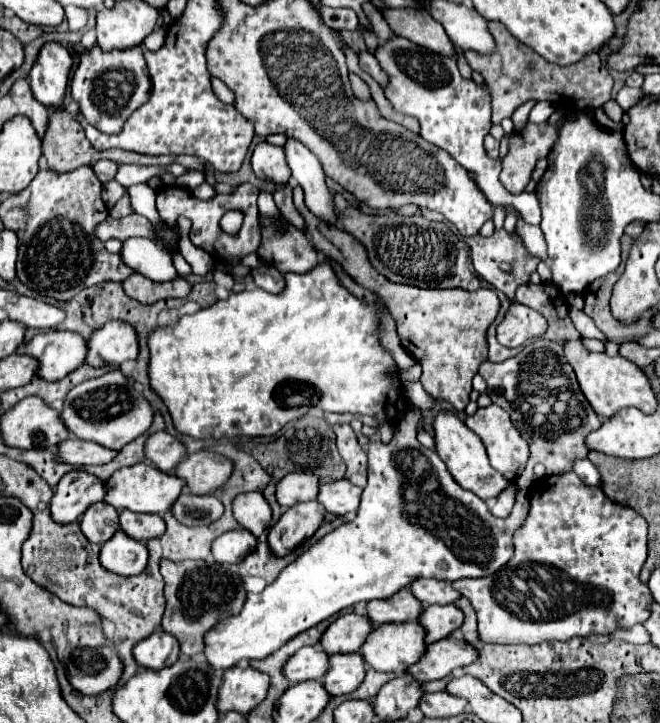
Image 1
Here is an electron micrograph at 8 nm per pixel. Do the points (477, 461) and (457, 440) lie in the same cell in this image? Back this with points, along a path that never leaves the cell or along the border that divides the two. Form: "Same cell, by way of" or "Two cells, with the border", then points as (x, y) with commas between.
Same cell, by way of (465, 452)

